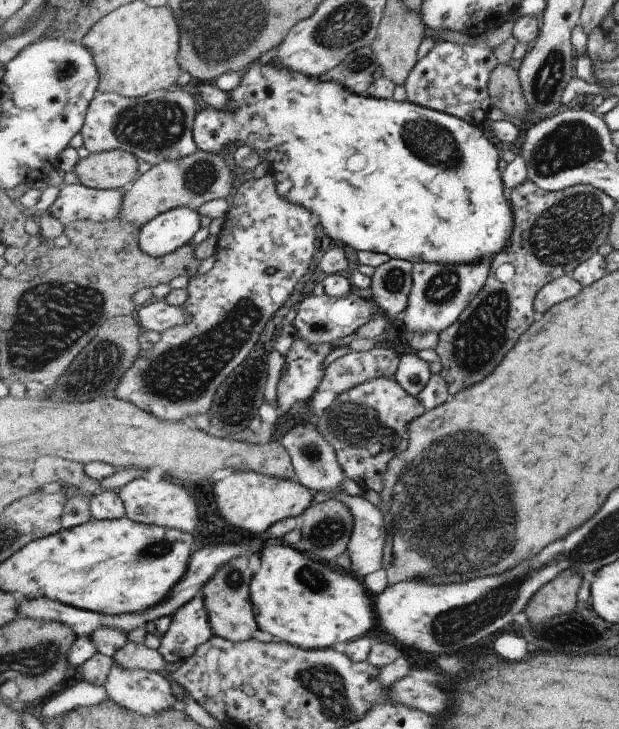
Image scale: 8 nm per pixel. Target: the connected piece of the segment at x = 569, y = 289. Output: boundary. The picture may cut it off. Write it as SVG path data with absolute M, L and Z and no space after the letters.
M572 275L556 278L539 291L534 302L535 310L542 316L556 304L577 296L583 289L584 286Z

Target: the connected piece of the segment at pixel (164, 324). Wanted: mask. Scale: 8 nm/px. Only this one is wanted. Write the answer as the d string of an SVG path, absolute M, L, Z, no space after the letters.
M161 298L140 302L136 315L143 330L155 330L158 333L191 320L185 306L176 307Z

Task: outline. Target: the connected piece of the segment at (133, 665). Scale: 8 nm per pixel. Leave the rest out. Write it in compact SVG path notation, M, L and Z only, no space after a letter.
M128 642L114 656L115 663L128 669L143 669L150 672L163 672L167 661L158 649L151 648L146 642Z

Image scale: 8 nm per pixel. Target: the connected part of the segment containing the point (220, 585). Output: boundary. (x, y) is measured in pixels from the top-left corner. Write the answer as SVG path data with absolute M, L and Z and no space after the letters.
M237 557L230 563L224 564L219 568L218 573L202 588L202 596L206 604L207 612L214 629L214 634L225 637L227 640L241 642L253 639L253 634L260 628L258 625L257 613L252 603L250 586L253 580L253 570L251 567L255 564L254 559Z

